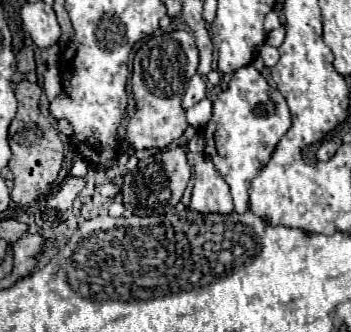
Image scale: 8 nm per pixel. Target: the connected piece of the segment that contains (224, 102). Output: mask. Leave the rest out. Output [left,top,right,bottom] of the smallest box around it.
[201,64,291,214]

